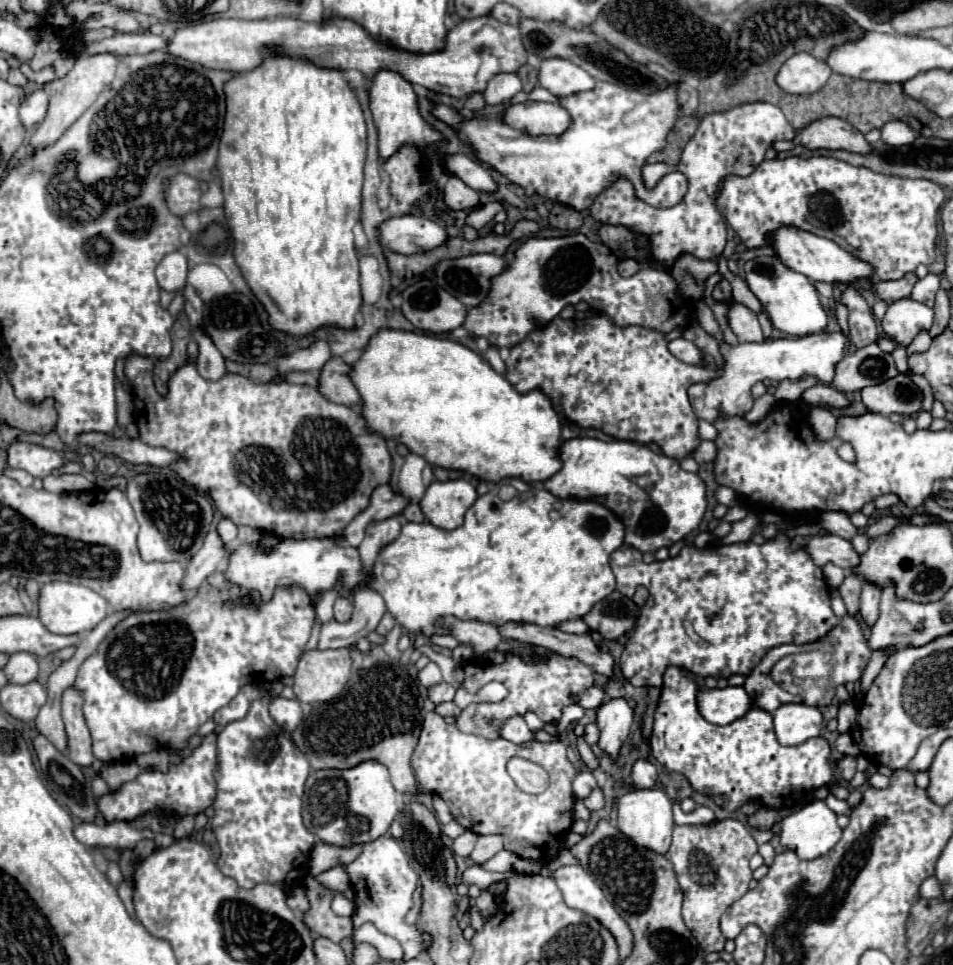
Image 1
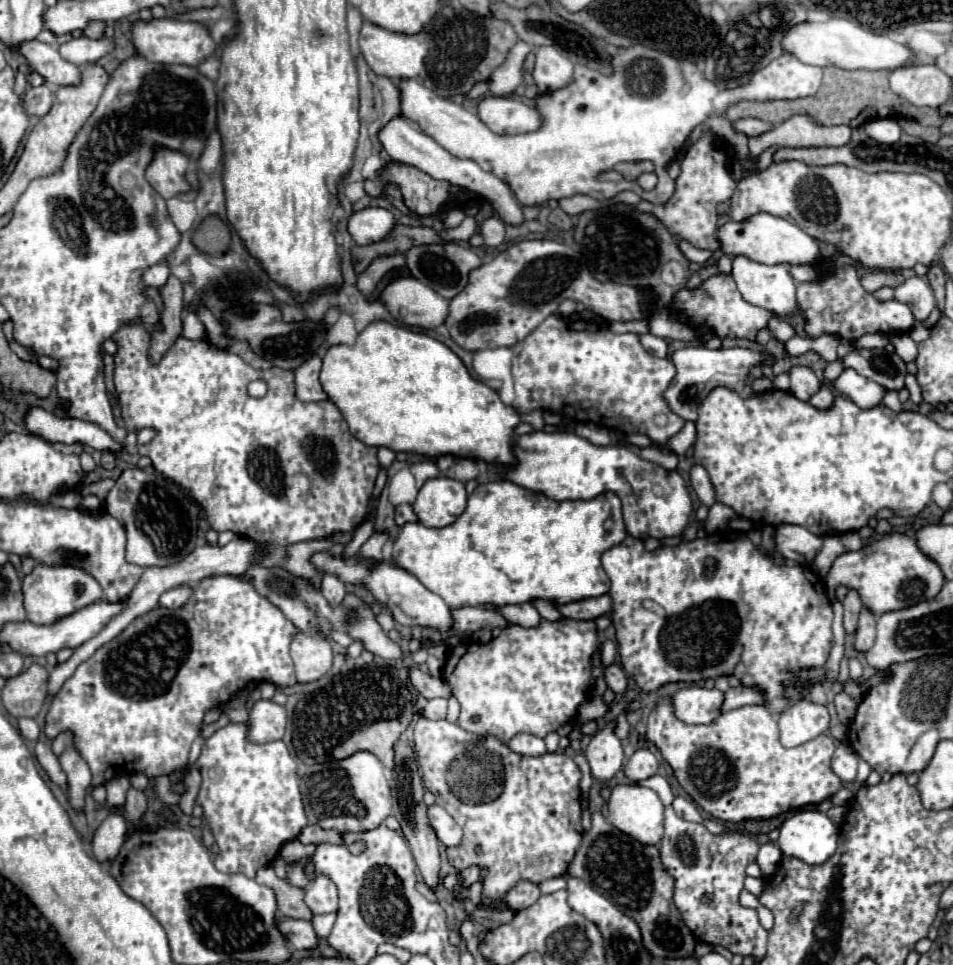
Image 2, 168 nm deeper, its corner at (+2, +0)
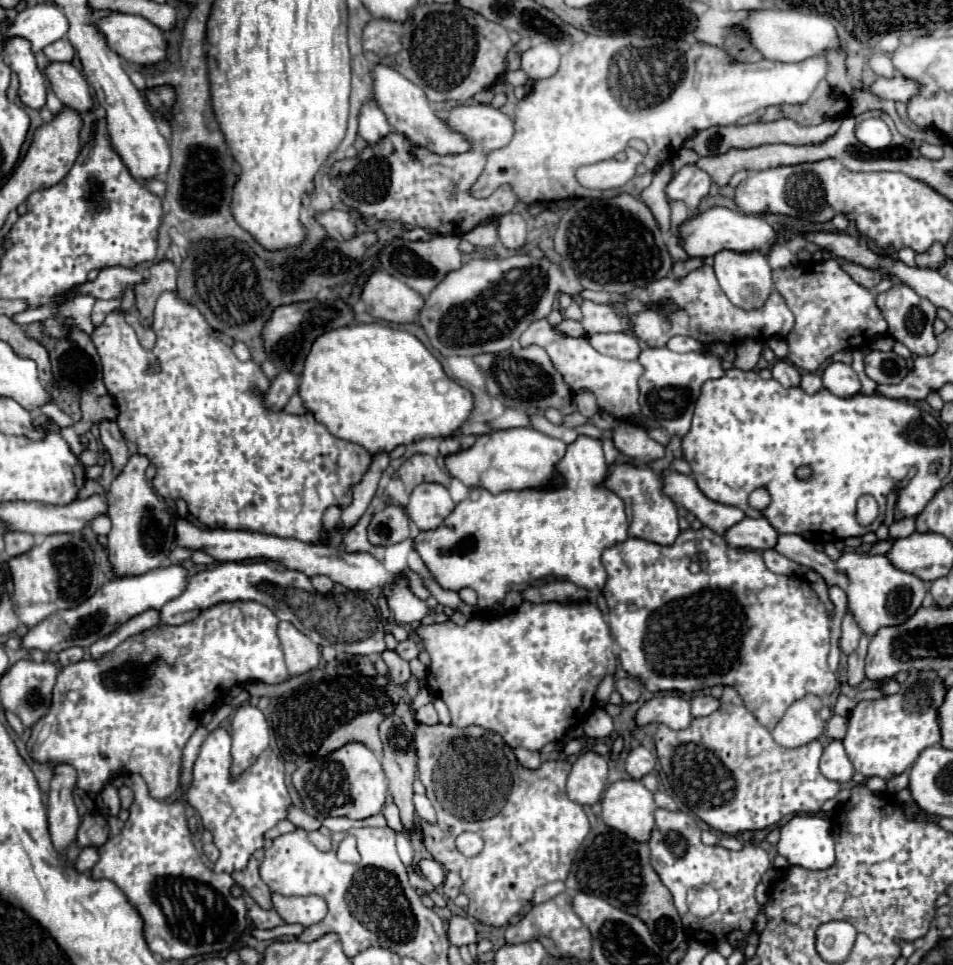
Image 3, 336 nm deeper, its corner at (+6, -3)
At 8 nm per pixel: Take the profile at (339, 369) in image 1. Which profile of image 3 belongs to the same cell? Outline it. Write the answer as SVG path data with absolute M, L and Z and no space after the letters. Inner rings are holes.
M279 372L279 376L271 382L271 388L265 396L265 404L271 408L271 410L281 410L289 398L293 394L297 394L299 390L299 378L297 374L293 372Z

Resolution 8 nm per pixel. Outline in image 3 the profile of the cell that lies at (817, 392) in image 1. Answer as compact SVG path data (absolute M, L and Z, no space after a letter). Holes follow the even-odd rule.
M779 360L773 368L773 378L783 386L801 386L801 372L785 360Z

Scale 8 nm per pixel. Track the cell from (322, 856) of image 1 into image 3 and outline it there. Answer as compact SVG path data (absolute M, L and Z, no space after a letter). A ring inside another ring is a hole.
M293 806L293 808L289 810L289 820L291 820L297 828L307 830L307 832L313 832L313 830L319 830L319 828L321 828L321 822L319 822L317 818L309 816L309 814L307 814L303 808L299 808L299 806Z

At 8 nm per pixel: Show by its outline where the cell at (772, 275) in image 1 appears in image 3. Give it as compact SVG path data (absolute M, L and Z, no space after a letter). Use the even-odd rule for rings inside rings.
M723 250L719 254L715 254L715 274L717 280L723 288L723 292L727 294L727 298L743 308L743 310L753 310L759 308L767 302L767 298L771 296L773 290L773 270L771 266L767 266L767 258L759 252L749 252L749 254L739 254L739 252L731 252L731 250Z

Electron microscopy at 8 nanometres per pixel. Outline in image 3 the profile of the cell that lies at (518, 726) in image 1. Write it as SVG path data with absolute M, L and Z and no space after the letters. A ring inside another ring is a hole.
M515 748L513 752L515 752L517 760L519 760L525 768L539 768L539 766L541 766L541 756L539 756L539 752L523 750L523 748Z

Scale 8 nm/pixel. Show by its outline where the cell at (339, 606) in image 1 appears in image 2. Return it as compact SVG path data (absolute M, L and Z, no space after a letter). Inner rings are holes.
M323 575L321 593L331 605L339 605L343 601L343 597L345 597L345 585L333 575Z

